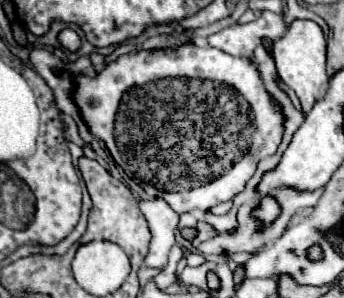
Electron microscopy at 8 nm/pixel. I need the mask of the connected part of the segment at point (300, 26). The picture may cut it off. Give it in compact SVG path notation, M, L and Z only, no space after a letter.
M294 21L288 27L288 33L272 44L272 57L276 63L278 77L286 83L292 91L296 91L302 111L308 113L312 105L322 97L322 87L328 83L326 75L326 39L322 29L312 21Z

